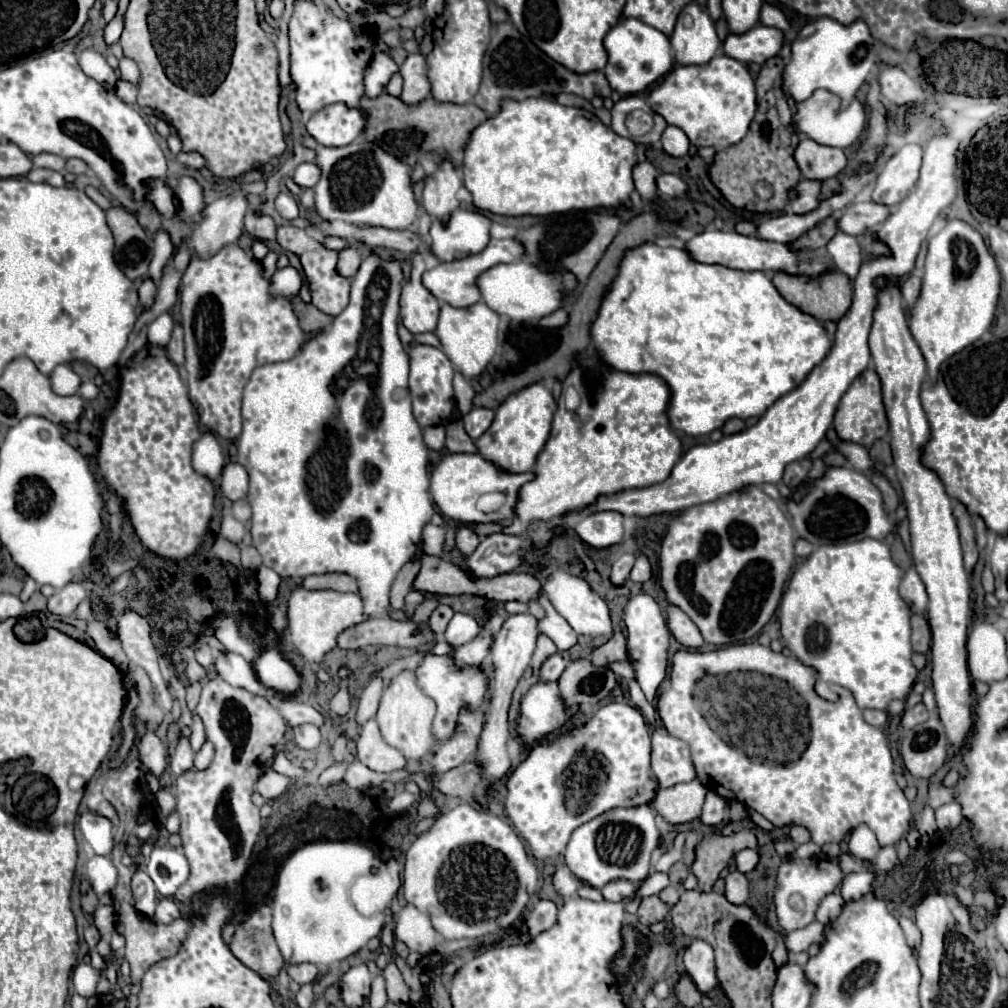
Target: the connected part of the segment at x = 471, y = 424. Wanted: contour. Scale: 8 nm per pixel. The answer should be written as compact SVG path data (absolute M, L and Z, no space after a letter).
M472 408L464 416L464 428L472 438L478 438L484 430L488 430L488 426L492 424L492 418L494 418L494 410L490 410L490 408Z

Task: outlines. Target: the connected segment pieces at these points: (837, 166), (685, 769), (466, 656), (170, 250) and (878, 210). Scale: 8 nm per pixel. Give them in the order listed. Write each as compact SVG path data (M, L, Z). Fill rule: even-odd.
M802 138L794 158L800 166L804 178L810 180L826 180L838 176L846 168L846 156L840 148L830 148L816 144L810 138Z
M662 728L652 734L652 770L660 788L670 788L696 778L688 744L670 736Z
M494 612L492 618L484 624L482 628L482 634L478 638L474 638L472 642L456 648L456 652L452 654L454 658L454 666L458 666L458 670L466 668L466 666L478 666L480 662L486 660L488 652L490 652L490 646L494 642L494 634L500 630L504 618L500 612Z
M160 228L160 230L154 234L154 258L152 258L152 262L150 262L150 278L152 278L154 282L158 282L158 280L162 278L164 266L166 266L168 260L174 256L174 252L176 252L176 248L174 248L174 244L172 244L170 234Z
M862 202L852 204L836 218L836 226L840 232L846 232L850 236L858 236L870 230L876 230L888 216L890 208L876 204L876 202Z

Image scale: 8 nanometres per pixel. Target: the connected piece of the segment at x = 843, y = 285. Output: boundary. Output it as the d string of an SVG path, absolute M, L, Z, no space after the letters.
M826 270L818 276L794 276L786 272L774 272L772 276L774 286L778 292L802 312L818 318L818 320L840 320L852 304L852 286L846 274L838 270Z

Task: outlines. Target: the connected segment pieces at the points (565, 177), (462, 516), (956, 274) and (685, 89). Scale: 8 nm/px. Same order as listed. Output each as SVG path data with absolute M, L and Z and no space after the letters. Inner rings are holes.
M506 98L500 112L478 124L464 146L464 186L472 194L476 208L502 216L548 216L570 210L616 208L634 190L632 166L638 162L634 148L630 138L618 136L590 110L562 106L548 98L526 98L522 102Z
M448 454L444 456L430 478L430 492L434 496L434 502L438 504L440 512L448 518L460 520L460 522L478 522L478 524L486 524L486 522L506 522L510 518L514 518L516 514L516 504L518 504L518 490L530 482L534 478L534 472L522 472L522 474L514 474L508 470L502 470L500 466L496 466L494 462L486 460L480 454ZM488 492L500 492L506 496L506 502L502 506L500 516L480 516L480 510L476 508L476 502L482 494Z
M950 220L928 244L922 290L908 316L912 338L920 346L932 384L936 382L940 364L946 358L958 354L958 350L964 350L970 342L976 342L990 330L998 294L1000 272L984 238L966 222Z
M724 54L702 66L674 66L646 96L650 108L668 124L686 132L690 144L724 150L738 144L756 112L754 80L746 66Z

